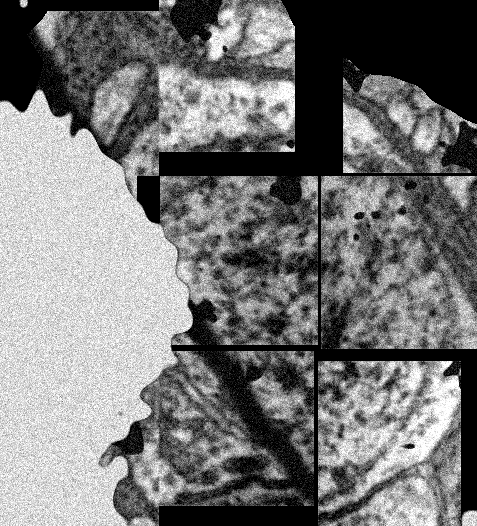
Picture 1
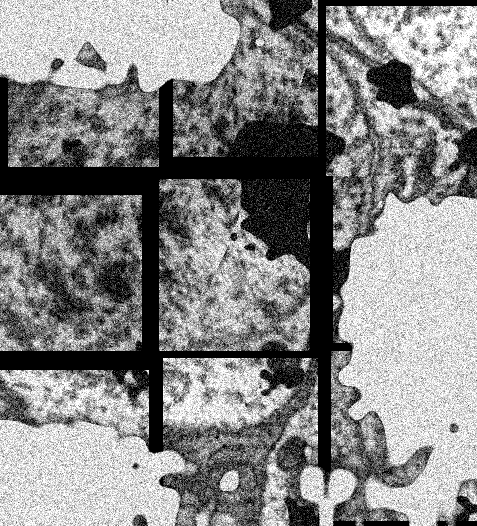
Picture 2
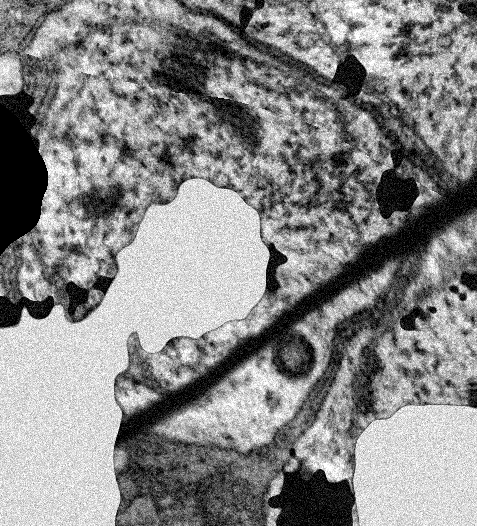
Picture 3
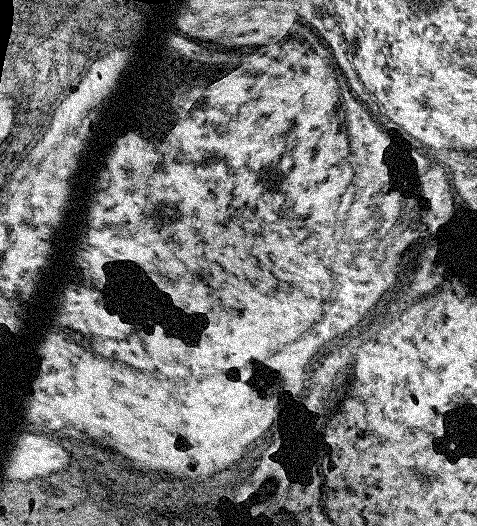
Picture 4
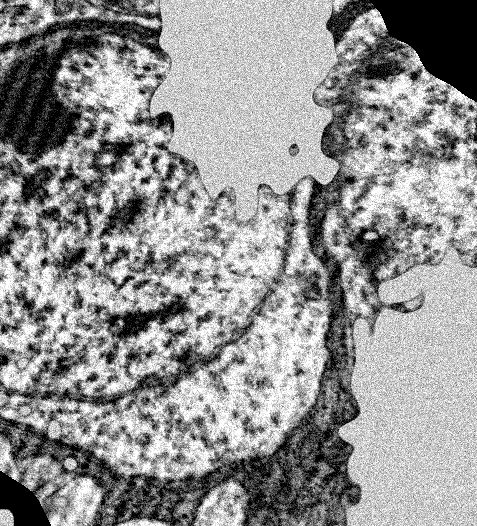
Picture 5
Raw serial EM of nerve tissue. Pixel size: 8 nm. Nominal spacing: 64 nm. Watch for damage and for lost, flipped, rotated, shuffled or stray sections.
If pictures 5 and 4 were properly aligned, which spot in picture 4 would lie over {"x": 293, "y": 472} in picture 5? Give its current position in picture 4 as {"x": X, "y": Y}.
{"x": 131, "y": 497}

